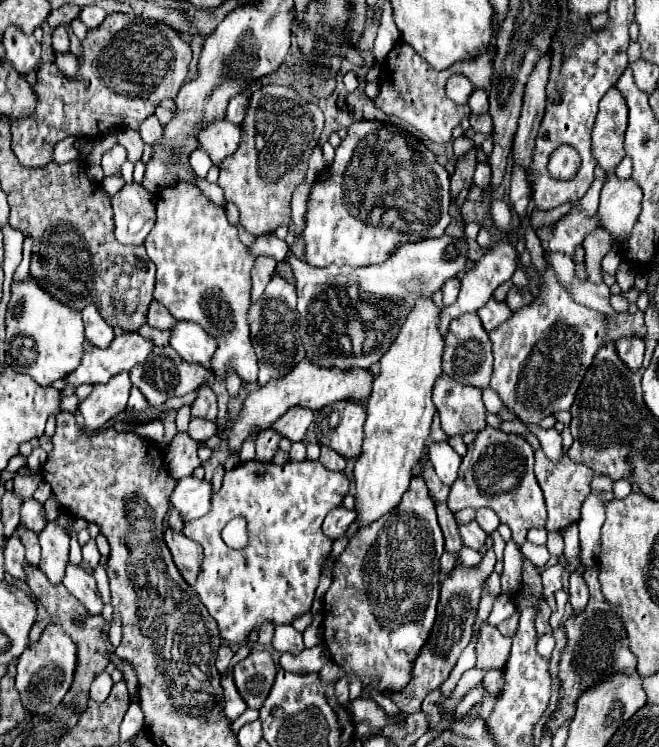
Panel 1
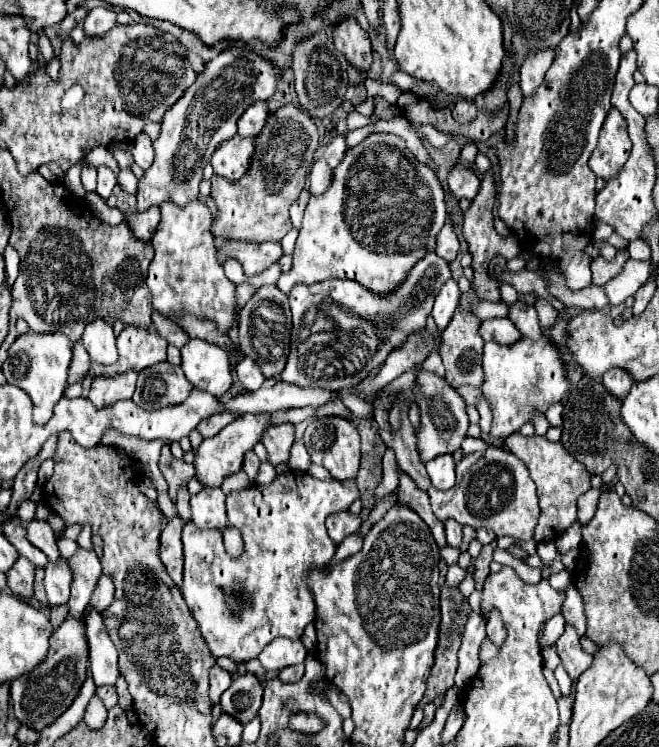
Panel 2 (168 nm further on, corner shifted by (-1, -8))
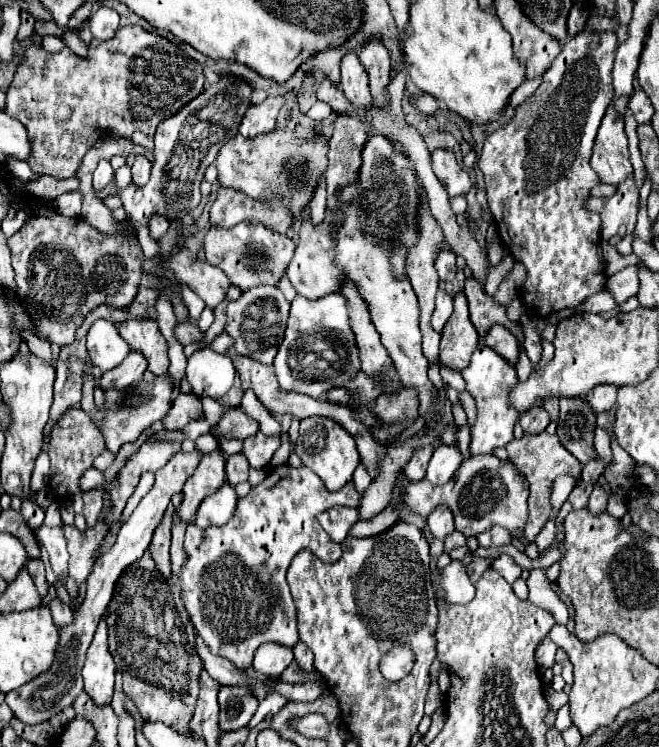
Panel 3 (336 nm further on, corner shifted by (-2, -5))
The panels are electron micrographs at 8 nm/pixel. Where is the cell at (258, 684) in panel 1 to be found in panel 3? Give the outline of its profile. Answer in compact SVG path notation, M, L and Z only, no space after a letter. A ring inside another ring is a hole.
M220 687L220 729L236 731L248 725L258 709L258 699L246 687Z

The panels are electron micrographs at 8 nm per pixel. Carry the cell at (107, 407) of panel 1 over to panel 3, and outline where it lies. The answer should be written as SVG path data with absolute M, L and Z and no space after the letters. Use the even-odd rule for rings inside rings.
M130 353L114 371L108 371L100 377L98 387L108 391L108 389L126 389L130 383L138 381L142 377L142 373L146 371L146 359L140 353Z

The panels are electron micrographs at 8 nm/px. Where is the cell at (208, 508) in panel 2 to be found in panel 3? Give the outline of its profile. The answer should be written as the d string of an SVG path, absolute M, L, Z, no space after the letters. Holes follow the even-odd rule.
M222 485L214 495L208 495L200 503L194 523L202 529L214 527L214 525L224 525L234 515L236 501L238 501L236 491L230 485Z

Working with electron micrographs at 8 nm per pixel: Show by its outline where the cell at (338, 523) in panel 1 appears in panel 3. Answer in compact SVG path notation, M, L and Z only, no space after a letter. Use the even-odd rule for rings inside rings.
M334 507L320 515L320 525L336 543L342 543L346 539L354 523L358 523L358 509L352 507Z

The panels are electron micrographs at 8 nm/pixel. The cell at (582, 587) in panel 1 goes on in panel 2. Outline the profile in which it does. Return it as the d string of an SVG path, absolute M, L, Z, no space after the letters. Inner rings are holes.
M567 626L565 632L563 632L563 636L559 638L559 642L557 642L557 654L559 654L561 664L563 664L563 668L567 670L569 678L573 682L575 682L575 678L585 668L589 668L589 664L593 660L591 654L583 652L583 648L579 644L579 636L577 636L577 632L571 626Z

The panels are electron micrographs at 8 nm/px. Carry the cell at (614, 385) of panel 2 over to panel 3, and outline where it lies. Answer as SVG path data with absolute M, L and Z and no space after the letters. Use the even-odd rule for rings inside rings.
M598 385L598 387L594 387L594 391L590 391L586 395L586 399L594 407L596 413L602 413L602 411L608 411L614 407L616 393L618 393L616 385Z

